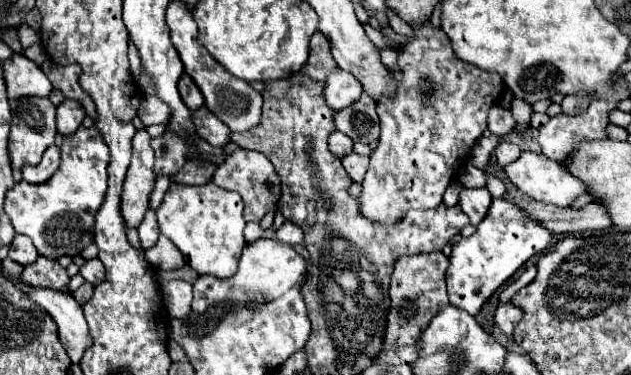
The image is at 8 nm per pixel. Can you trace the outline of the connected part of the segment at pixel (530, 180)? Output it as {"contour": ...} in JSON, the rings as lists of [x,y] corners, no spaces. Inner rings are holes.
{"contour":[[[522,152],[516,162],[512,162],[510,166],[504,168],[504,172],[512,184],[516,184],[524,194],[528,194],[530,198],[534,198],[538,202],[566,208],[566,206],[572,206],[578,196],[590,194],[588,184],[584,184],[582,180],[572,176],[560,162],[554,162],[554,160],[550,160],[542,154],[536,154],[536,152]]]}

